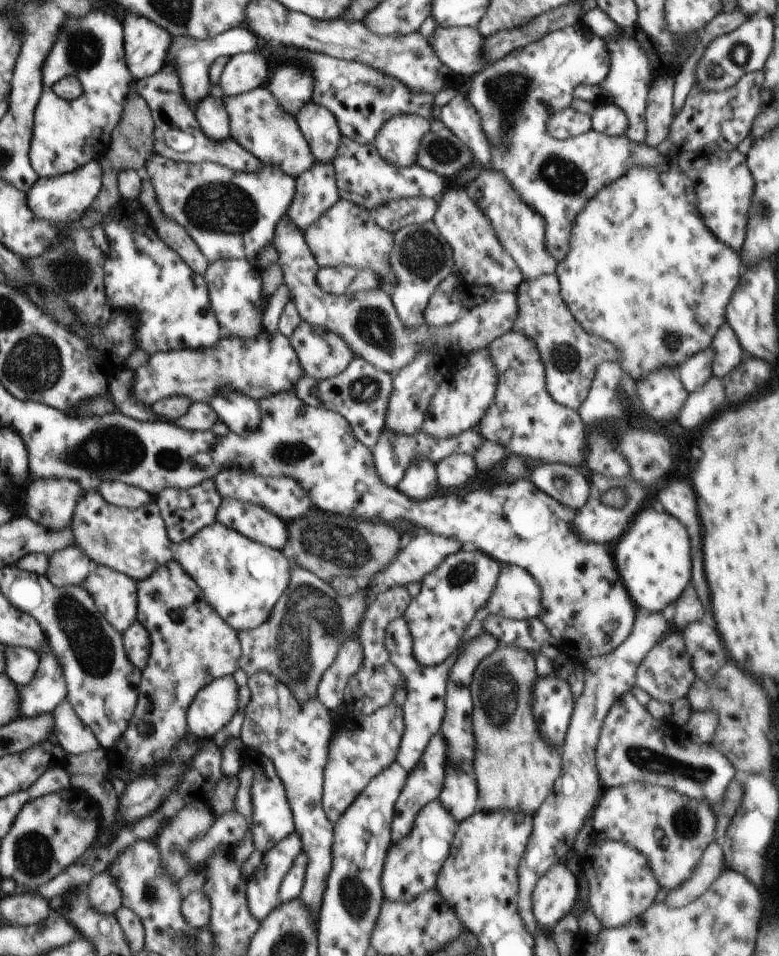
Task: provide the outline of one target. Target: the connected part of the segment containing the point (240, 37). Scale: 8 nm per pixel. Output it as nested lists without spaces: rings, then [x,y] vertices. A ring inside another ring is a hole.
[[[243,25],[210,39],[178,38],[178,36],[173,36],[173,45],[170,46],[168,62],[174,66],[174,70],[178,74],[186,104],[196,111],[196,106],[204,98],[209,97],[212,85],[209,79],[209,70],[219,57],[226,56],[226,58],[230,58],[238,53],[256,50],[258,48],[257,40],[257,36],[253,35],[249,29],[246,30]]]

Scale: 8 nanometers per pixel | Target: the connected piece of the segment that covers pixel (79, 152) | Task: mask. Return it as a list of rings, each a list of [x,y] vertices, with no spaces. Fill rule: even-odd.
[[[96,6],[96,12],[90,10],[88,16],[70,20],[62,28],[62,34],[58,36],[58,42],[54,44],[54,50],[50,52],[50,58],[46,58],[44,65],[44,93],[40,96],[36,110],[34,110],[34,127],[32,128],[32,141],[28,160],[34,172],[39,178],[52,178],[64,175],[89,165],[91,161],[100,159],[111,146],[111,134],[120,122],[120,116],[124,111],[126,96],[130,92],[130,84],[136,82],[126,68],[124,60],[125,38],[122,38],[122,24],[116,16],[102,12],[102,8]],[[64,76],[78,76],[82,82],[82,94],[70,101],[60,99],[54,94],[54,88]]]

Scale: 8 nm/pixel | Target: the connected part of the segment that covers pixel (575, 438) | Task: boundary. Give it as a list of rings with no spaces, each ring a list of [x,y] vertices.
[[[509,331],[496,338],[489,347],[498,370],[498,388],[494,402],[480,420],[480,435],[498,442],[510,455],[531,458],[541,464],[566,464],[577,467],[586,461],[588,436],[579,412],[557,404],[546,390],[544,364],[536,344],[520,332]]]

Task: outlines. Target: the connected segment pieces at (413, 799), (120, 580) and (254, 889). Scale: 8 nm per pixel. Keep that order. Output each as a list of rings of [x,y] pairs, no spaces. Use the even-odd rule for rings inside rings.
[[[440,733],[436,734],[426,748],[420,762],[412,773],[408,776],[406,785],[402,788],[402,793],[398,796],[398,801],[394,804],[394,818],[390,824],[390,836],[393,842],[398,842],[402,838],[406,838],[410,834],[410,830],[414,827],[414,820],[418,816],[418,812],[423,810],[430,802],[439,799],[442,793],[444,776],[447,770],[447,743],[445,737]]]
[[[97,565],[83,582],[101,614],[122,634],[137,622],[140,588],[136,580],[112,567]]]
[[[296,832],[278,842],[272,850],[263,854],[261,868],[247,880],[250,912],[258,921],[269,917],[279,906],[278,888],[282,878],[292,868],[294,858],[302,853],[302,842]]]

